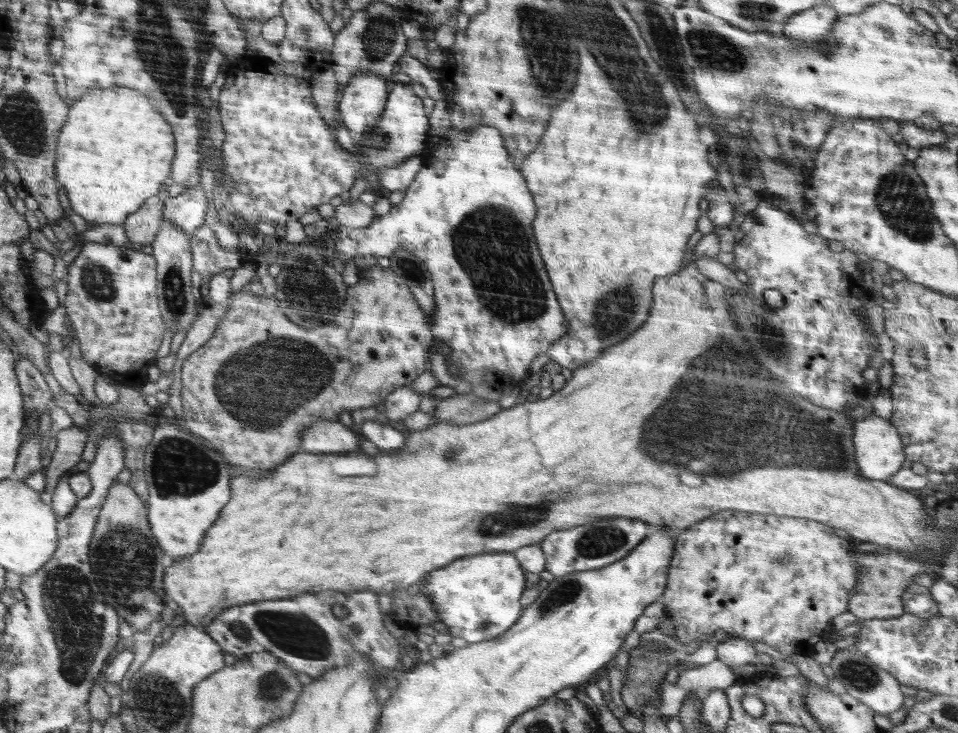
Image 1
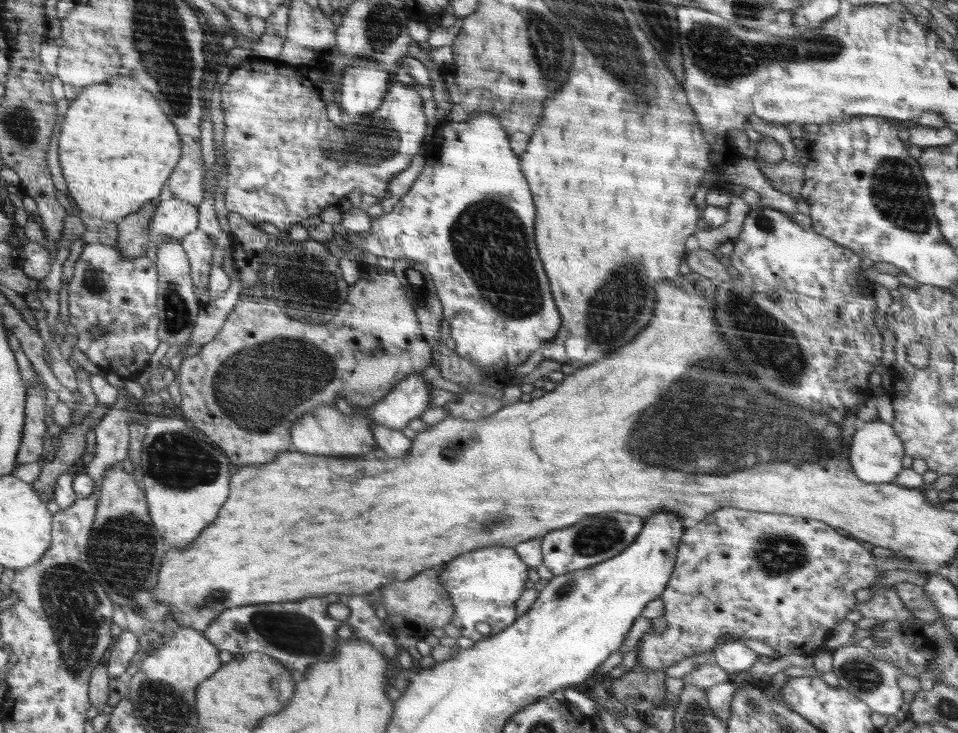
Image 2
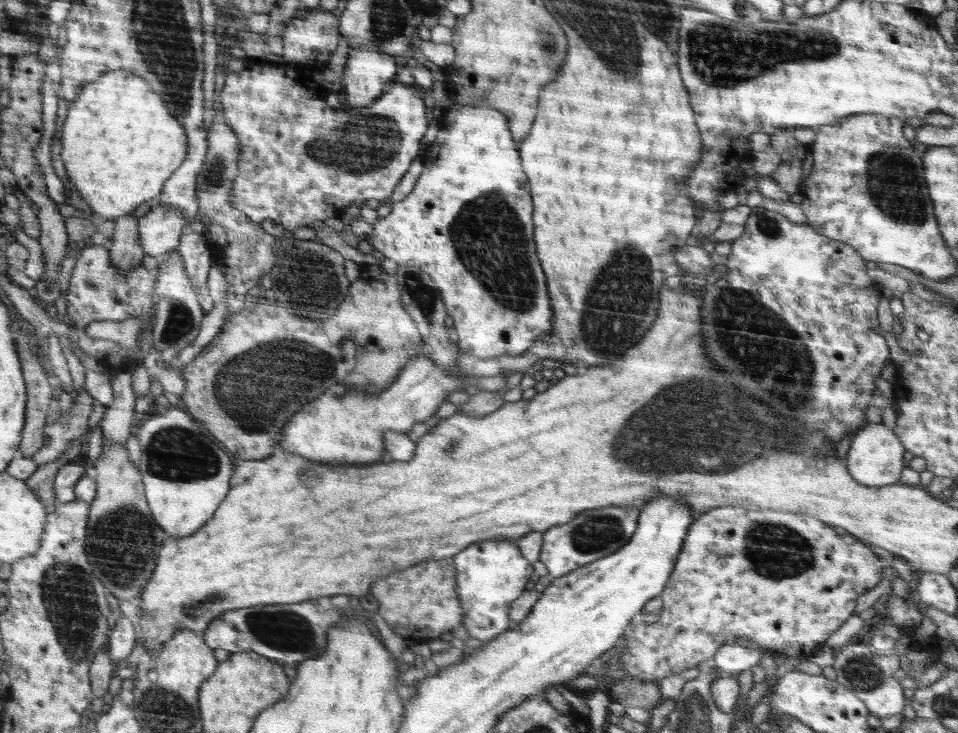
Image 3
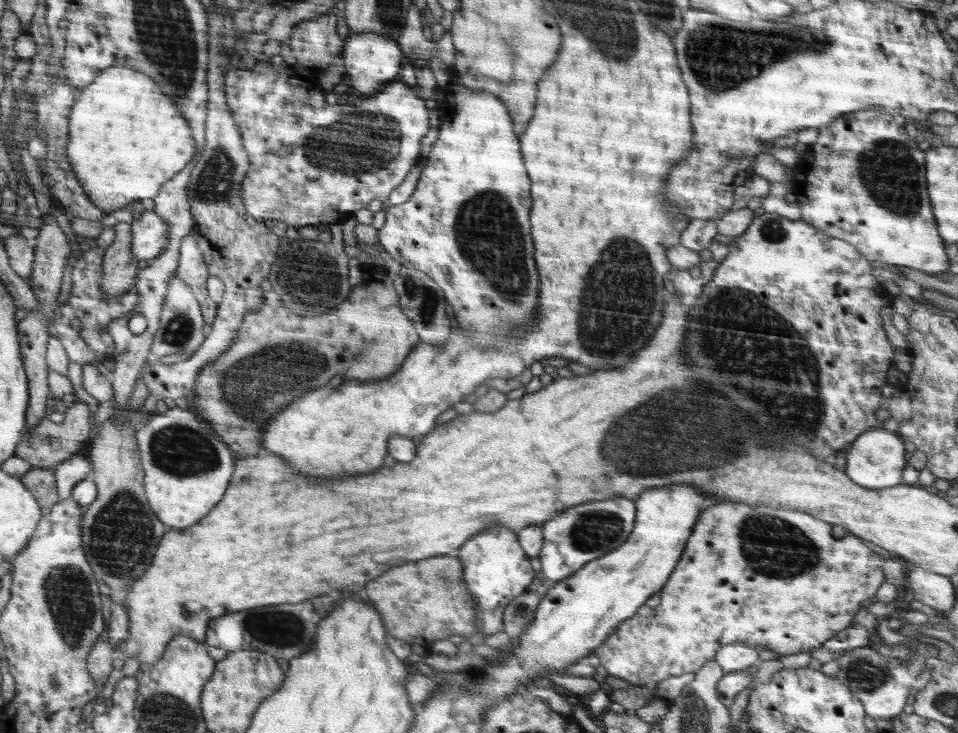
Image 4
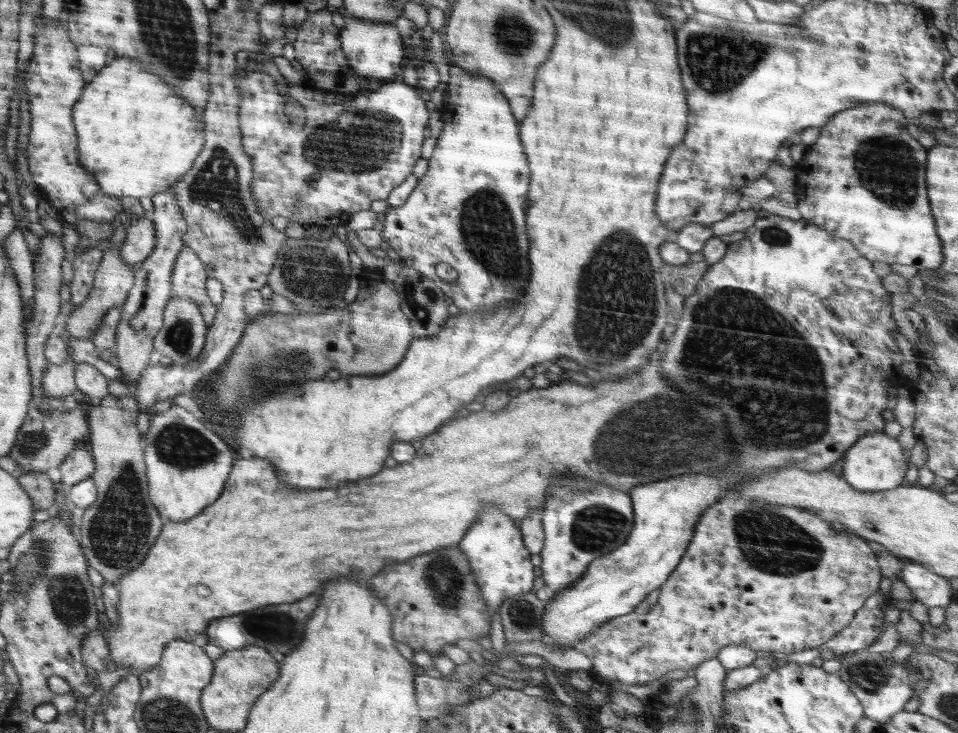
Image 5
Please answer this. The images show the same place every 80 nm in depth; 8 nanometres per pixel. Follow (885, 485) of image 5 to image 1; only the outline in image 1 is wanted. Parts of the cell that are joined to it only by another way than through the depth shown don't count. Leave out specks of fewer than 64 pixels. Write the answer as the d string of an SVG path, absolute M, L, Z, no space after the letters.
M870 413L855 421L853 428L855 459L863 477L872 481L887 481L902 468L905 460L904 444L897 428L888 419Z

